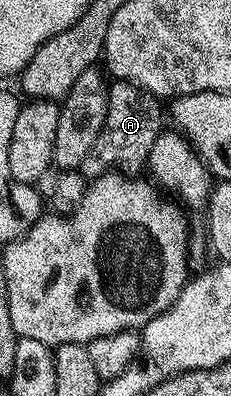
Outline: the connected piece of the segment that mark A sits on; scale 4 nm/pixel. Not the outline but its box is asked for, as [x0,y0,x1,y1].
[77,80,163,179]

